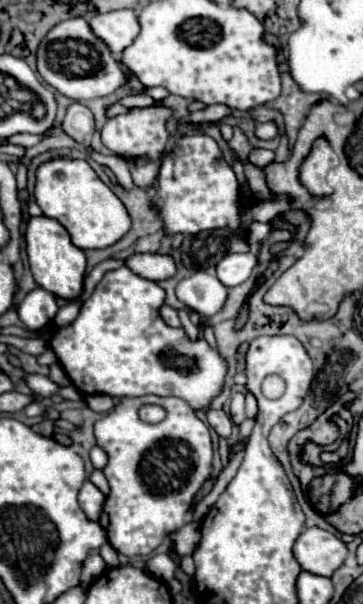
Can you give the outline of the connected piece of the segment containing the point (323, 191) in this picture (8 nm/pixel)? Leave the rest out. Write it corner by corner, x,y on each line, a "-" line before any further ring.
317,137
311,145
309,155
303,159
299,167
299,183
313,195
313,197
327,197
333,189
327,185
327,171
337,167
339,159
333,151
331,143
325,137

